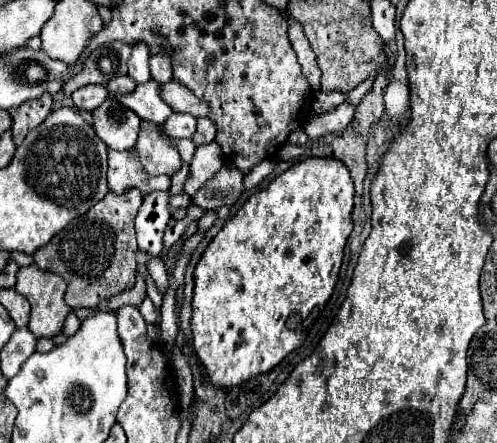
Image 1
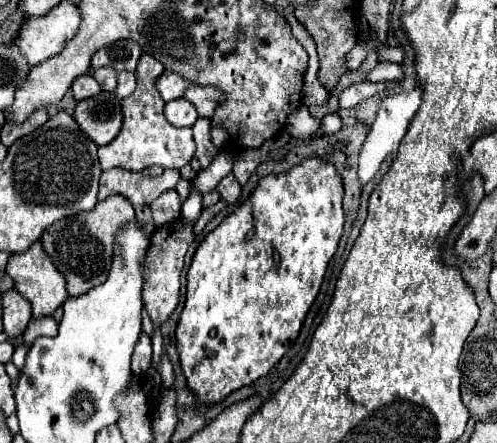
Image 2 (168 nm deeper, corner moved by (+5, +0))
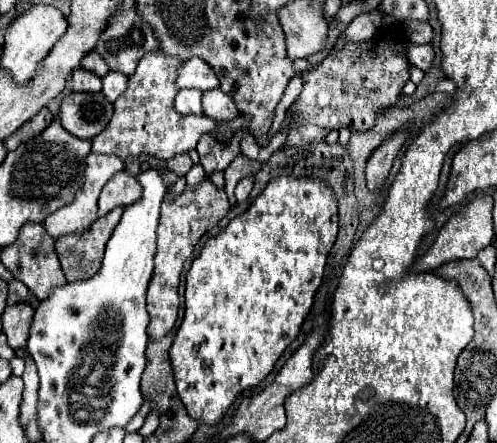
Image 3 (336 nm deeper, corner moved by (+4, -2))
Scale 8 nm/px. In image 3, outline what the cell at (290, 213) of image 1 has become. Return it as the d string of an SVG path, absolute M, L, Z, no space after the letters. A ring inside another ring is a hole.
M272 179L246 213L210 239L186 273L186 313L170 347L170 361L178 397L192 419L218 423L234 399L248 387L260 385L274 369L284 349L300 333L322 281L326 257L338 235L336 199L320 179Z

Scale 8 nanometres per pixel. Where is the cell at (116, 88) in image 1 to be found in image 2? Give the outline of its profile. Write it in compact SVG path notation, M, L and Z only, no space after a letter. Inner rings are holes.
M101 67L101 69L95 69L95 73L91 73L91 75L95 77L95 81L99 81L103 91L107 91L107 93L115 91L115 85L117 85L117 71L115 69Z

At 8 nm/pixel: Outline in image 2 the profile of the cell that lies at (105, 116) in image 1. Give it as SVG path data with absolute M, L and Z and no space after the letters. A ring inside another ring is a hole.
M99 93L83 99L75 107L75 121L97 145L109 145L123 127L121 99L115 93Z

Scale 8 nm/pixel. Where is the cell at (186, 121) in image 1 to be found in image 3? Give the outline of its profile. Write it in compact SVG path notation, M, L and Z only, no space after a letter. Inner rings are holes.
M184 89L176 95L174 107L180 111L180 115L200 115L202 113L202 91L196 89Z

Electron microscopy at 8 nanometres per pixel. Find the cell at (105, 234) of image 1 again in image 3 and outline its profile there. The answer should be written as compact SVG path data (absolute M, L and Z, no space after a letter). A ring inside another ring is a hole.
M116 207L108 215L96 219L88 231L56 239L56 253L64 269L66 281L90 279L98 273L106 243L120 221L122 211L122 207Z

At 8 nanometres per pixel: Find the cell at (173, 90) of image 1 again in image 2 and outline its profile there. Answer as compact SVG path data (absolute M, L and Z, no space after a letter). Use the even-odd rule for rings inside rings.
M191 85L183 93L183 99L191 101L195 105L199 117L207 117L207 119L213 115L213 111L215 111L221 97L223 95L217 89L213 89L213 87L197 87L197 85Z

